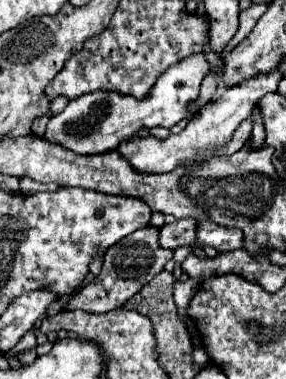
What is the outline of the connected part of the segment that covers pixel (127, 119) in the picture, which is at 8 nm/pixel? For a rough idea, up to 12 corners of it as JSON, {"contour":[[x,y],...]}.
{"contour":[[203,53],[171,65],[147,99],[95,91],[43,139],[99,155],[197,113]]}

